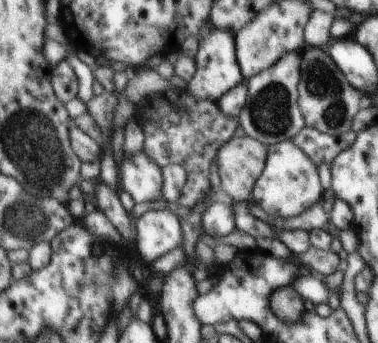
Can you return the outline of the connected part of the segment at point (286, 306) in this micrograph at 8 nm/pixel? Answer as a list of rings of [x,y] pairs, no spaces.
[[[289,285],[276,289],[271,294],[270,306],[278,320],[293,325],[301,319],[303,314],[307,313],[308,303],[304,301],[304,298],[293,289],[292,285]]]

